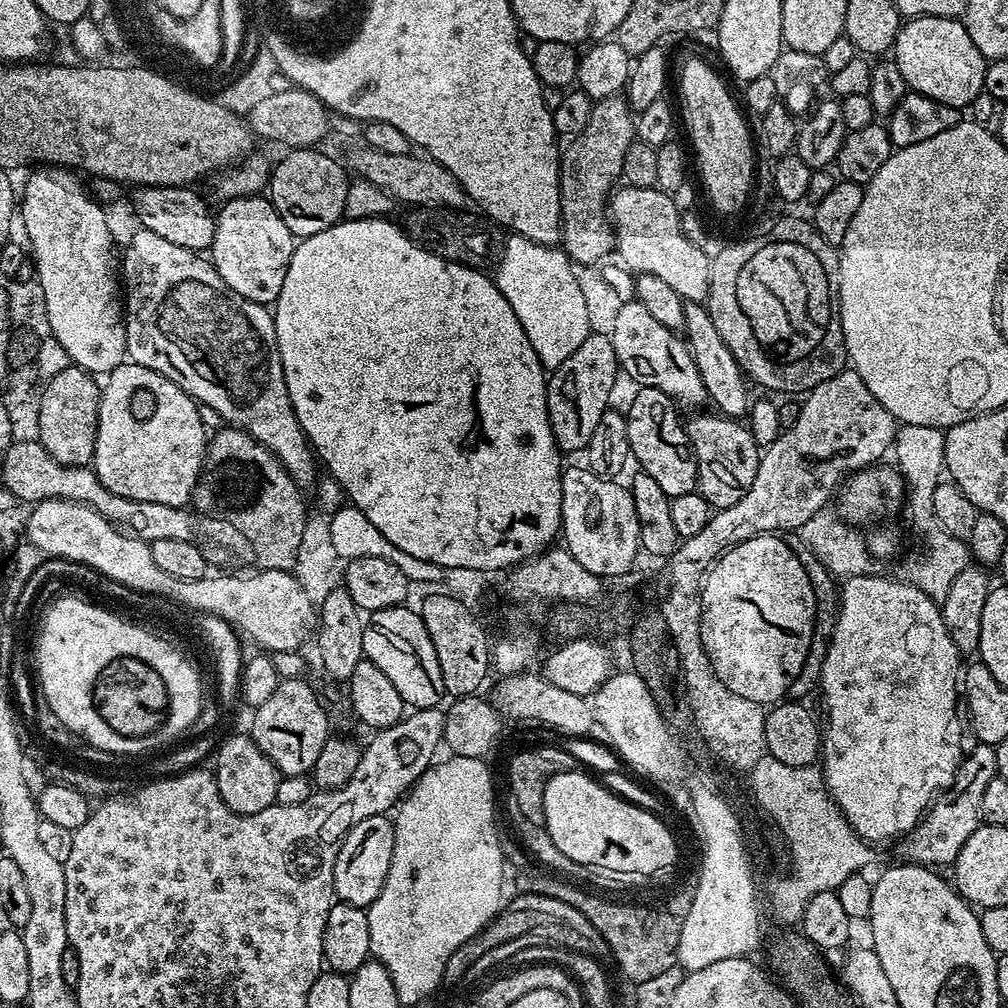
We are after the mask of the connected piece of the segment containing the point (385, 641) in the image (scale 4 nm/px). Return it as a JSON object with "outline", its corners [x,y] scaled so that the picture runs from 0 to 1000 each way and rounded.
{"outline":[[[398,601],[368,608],[361,621],[359,641],[363,654],[387,673],[406,703],[432,702],[438,697],[437,693],[441,693],[435,649],[431,649],[431,637],[427,637],[427,629],[423,629],[416,606],[409,604],[408,607],[405,601]]]}

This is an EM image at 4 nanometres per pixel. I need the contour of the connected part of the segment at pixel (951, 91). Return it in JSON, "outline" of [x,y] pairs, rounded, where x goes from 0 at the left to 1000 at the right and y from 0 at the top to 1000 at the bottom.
{"outline":[[[906,16],[894,23],[887,45],[887,63],[904,90],[953,109],[973,98],[980,68],[976,55],[966,46],[955,23],[942,16]]]}

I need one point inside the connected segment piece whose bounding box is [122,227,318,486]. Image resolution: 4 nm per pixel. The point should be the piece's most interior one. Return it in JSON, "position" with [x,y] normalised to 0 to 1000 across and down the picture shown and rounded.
{"position":[181,318]}

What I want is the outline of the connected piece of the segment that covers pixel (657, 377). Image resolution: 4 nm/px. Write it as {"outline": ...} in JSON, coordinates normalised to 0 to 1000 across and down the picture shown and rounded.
{"outline":[[[619,300],[616,308],[613,309],[613,315],[610,316],[609,329],[606,333],[609,351],[611,352],[612,362],[627,377],[632,377],[632,382],[640,385],[652,385],[657,387],[676,406],[690,405],[694,400],[702,397],[700,383],[696,383],[696,375],[692,371],[692,363],[688,363],[688,355],[683,349],[683,342],[672,330],[666,329],[657,319],[652,319],[641,304],[630,300]]]}

